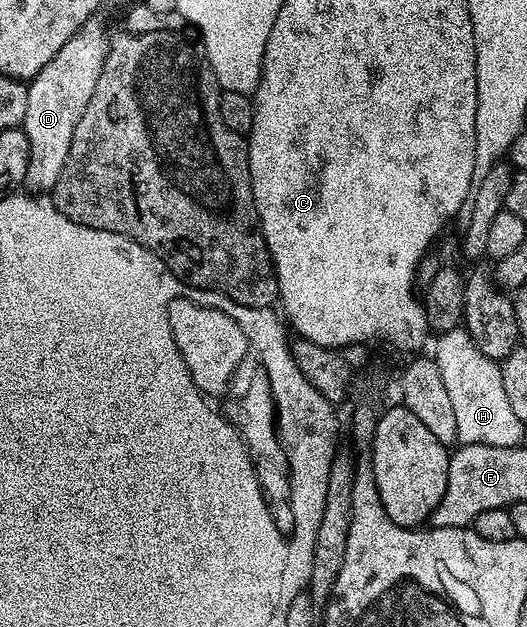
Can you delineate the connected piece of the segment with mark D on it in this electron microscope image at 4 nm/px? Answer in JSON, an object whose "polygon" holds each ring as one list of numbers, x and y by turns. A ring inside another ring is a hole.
{"polygon":[[93,16,56,52,51,62,29,81,27,113,21,129,29,142,28,173,25,189,34,194,48,194,59,181,71,149,72,134,84,106,91,100,100,70,110,51,109,31]]}

